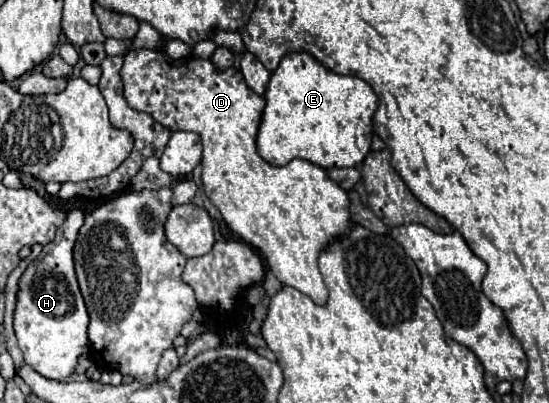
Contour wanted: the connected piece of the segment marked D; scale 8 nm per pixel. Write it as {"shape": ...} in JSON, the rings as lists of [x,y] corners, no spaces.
{"shape":[[[135,49],[135,63],[132,50],[124,57],[120,76],[123,81],[123,97],[131,109],[151,115],[157,123],[171,131],[191,131],[201,137],[203,187],[211,203],[221,211],[229,229],[261,253],[271,273],[283,285],[299,289],[317,305],[325,305],[327,287],[319,273],[317,257],[333,237],[349,233],[349,197],[335,181],[327,177],[325,169],[319,165],[313,165],[305,159],[293,159],[283,167],[275,167],[259,157],[255,139],[265,99],[247,87],[241,71],[235,67],[221,71],[211,63],[211,59],[203,59],[197,55],[171,59],[165,51]]]}

